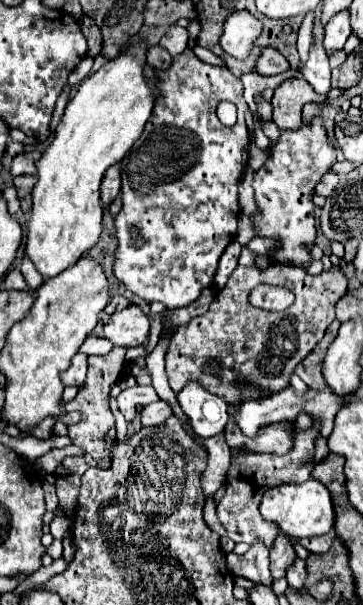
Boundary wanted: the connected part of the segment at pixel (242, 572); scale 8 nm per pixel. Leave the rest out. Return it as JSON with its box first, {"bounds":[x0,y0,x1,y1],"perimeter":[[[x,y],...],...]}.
{"bounds":[227,543,273,585],"perimeter":[[[255,543],[245,555],[227,557],[227,567],[235,577],[245,577],[265,585],[273,583],[269,573],[269,547],[265,547],[265,543]]]}

